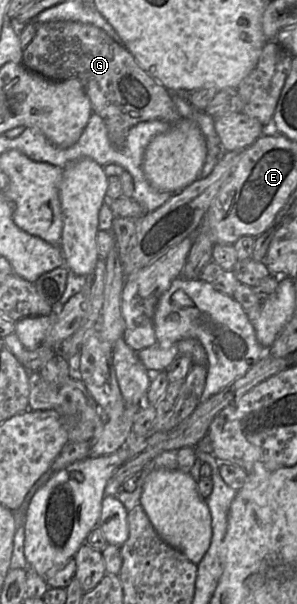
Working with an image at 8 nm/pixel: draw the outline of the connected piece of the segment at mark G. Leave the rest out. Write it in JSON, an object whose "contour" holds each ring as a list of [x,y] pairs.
{"contour":[[[76,21],[36,22],[36,34],[23,51],[23,65],[51,80],[77,78],[98,114],[115,148],[125,145],[129,130],[140,122],[177,123],[182,117],[171,99],[171,93],[151,77],[123,46],[103,30]]]}

